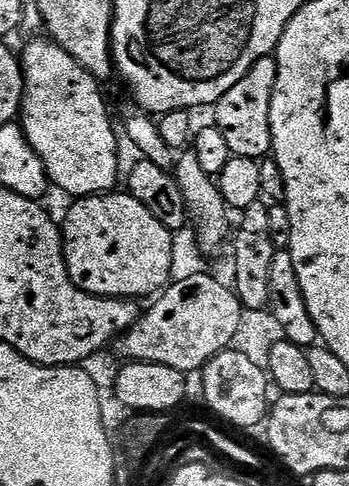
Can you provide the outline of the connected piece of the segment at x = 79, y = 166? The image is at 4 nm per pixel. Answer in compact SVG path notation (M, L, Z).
M37 38L23 45L22 71L24 73L24 96L20 100L18 123L23 128L30 146L42 158L46 174L53 185L56 184L72 198L99 196L117 187L116 175L120 172L120 148L116 145L116 132L108 117L108 104L100 93L101 81L90 75L87 70L62 46L51 39Z

